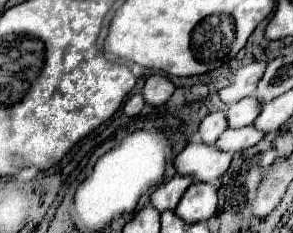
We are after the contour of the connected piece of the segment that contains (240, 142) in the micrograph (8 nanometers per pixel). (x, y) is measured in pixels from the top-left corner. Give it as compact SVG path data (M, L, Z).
M246 125L246 127L240 127L240 129L226 129L218 137L216 147L220 151L236 153L236 151L242 151L242 149L248 149L248 147L256 145L262 137L264 137L264 133L254 129L254 125Z

